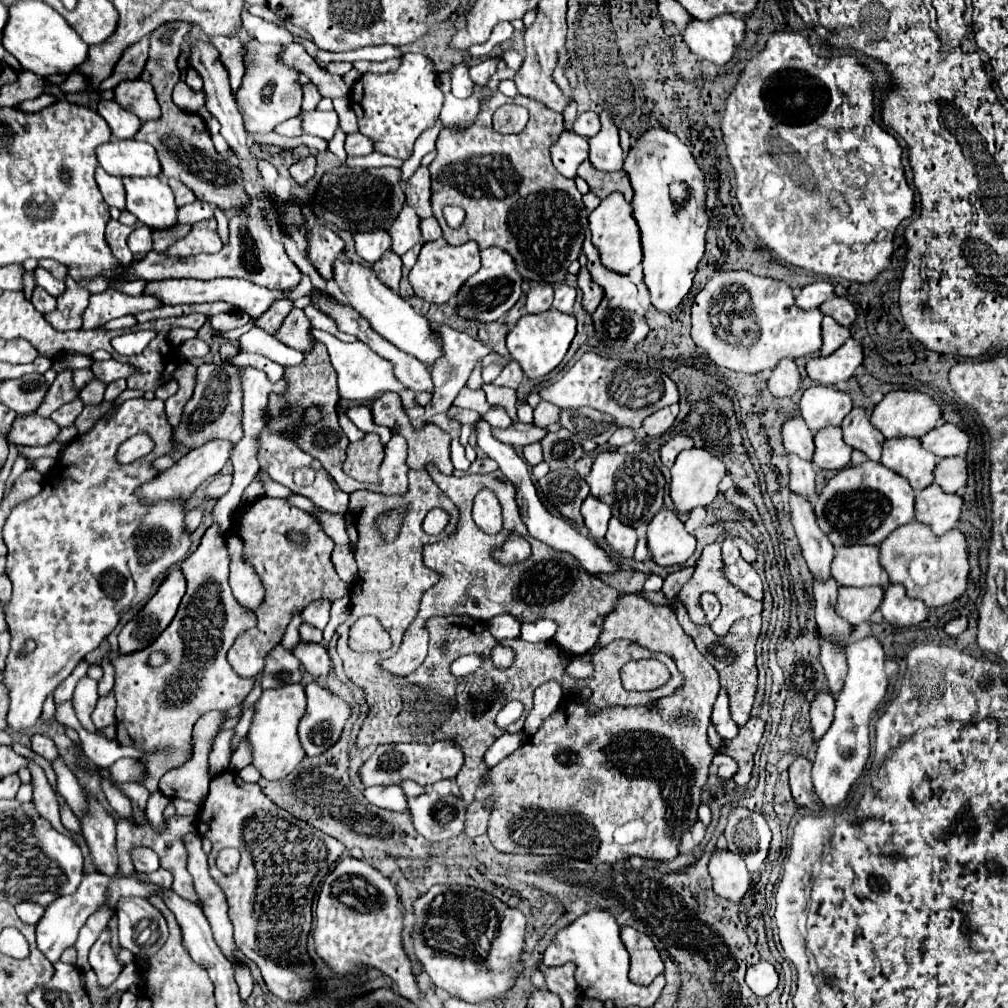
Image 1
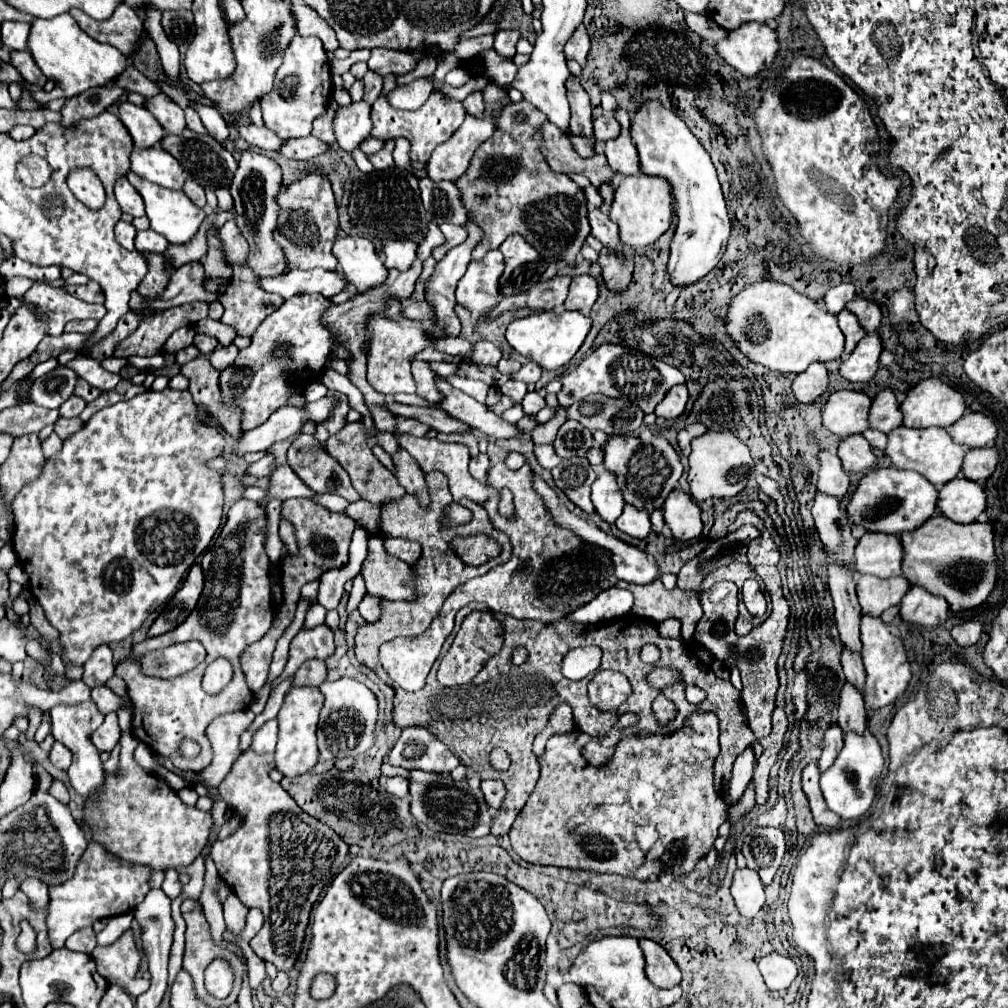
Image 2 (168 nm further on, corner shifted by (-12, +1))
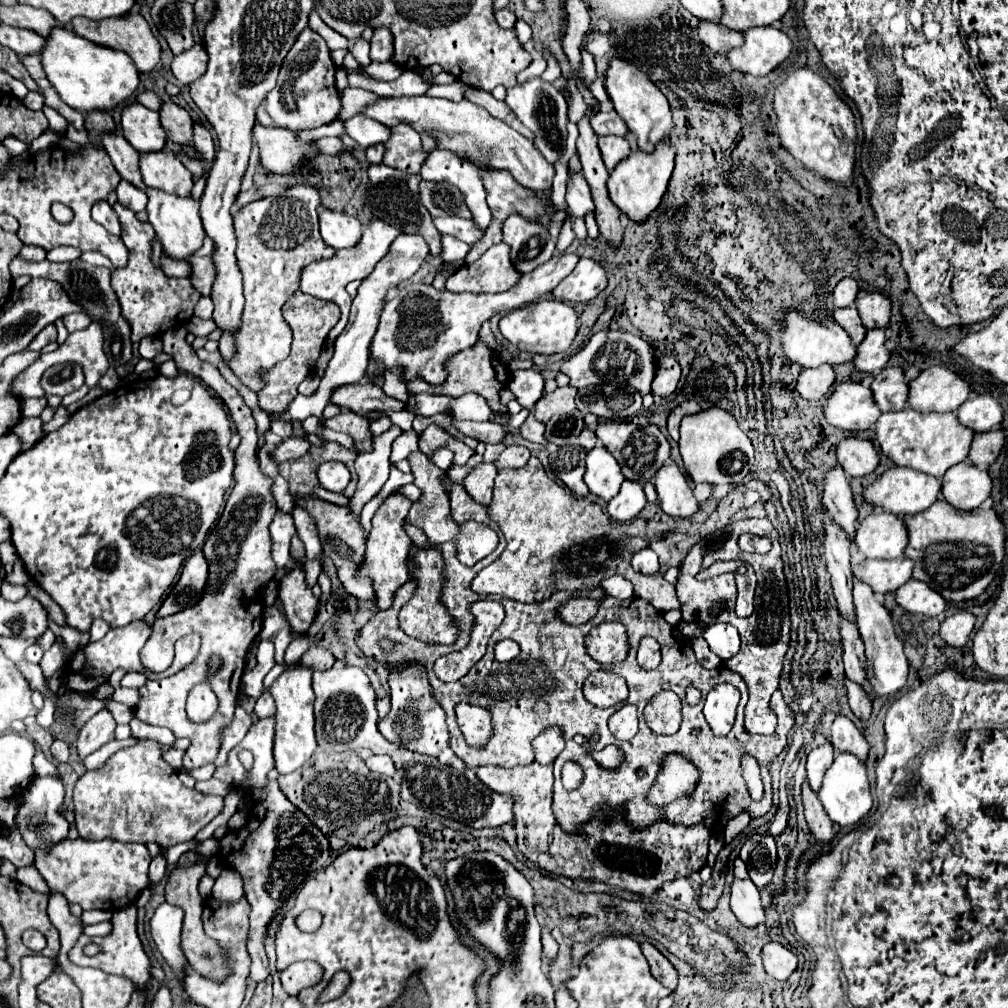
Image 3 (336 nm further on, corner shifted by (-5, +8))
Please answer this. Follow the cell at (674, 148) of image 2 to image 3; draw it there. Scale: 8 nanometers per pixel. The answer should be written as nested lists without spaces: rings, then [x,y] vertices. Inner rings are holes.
[[[620,56],[612,58],[606,70],[606,92],[614,104],[614,110],[620,114],[620,118],[628,124],[630,132],[638,140],[638,148],[644,152],[652,152],[656,142],[670,136],[674,122],[672,112],[668,106],[666,96],[660,92],[660,88],[630,60],[624,60]]]

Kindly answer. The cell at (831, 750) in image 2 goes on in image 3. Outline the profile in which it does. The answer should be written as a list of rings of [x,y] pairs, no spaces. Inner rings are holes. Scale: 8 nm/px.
[[[832,744],[818,746],[814,752],[808,754],[808,760],[806,760],[806,774],[808,774],[808,784],[810,784],[810,788],[812,788],[814,792],[820,790],[824,772],[830,768],[832,760],[834,760]]]

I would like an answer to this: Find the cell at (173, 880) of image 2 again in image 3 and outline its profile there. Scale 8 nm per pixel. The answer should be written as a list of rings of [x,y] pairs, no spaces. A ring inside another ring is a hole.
[[[162,902],[154,916],[152,916],[152,938],[160,950],[160,954],[166,958],[178,980],[182,982],[184,978],[184,966],[186,966],[186,956],[180,950],[180,930],[182,930],[182,918],[184,912],[168,902]]]

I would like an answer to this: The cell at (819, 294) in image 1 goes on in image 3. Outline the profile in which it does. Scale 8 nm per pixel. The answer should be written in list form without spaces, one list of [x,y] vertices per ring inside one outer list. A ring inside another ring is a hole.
[[[844,278],[834,288],[834,306],[836,308],[848,308],[854,306],[858,294],[858,282],[854,278]]]

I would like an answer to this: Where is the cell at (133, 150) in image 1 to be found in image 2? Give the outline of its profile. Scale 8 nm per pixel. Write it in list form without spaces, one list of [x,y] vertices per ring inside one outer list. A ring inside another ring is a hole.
[[[159,145],[149,149],[133,149],[131,153],[131,171],[151,183],[169,187],[169,189],[181,189],[183,187],[183,169],[177,163],[175,157],[171,157],[167,151],[163,151]]]

